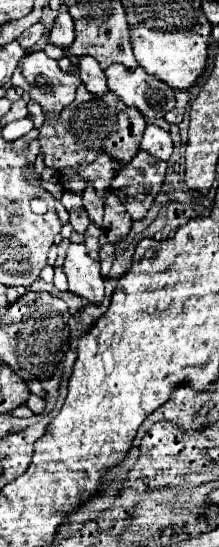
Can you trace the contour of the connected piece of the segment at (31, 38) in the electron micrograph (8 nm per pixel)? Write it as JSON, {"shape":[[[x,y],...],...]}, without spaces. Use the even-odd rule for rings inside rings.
{"shape":[[[39,21],[39,23],[31,25],[27,31],[23,31],[23,33],[17,37],[17,41],[21,43],[23,49],[29,49],[29,47],[33,47],[43,35],[45,35],[45,25]]]}

